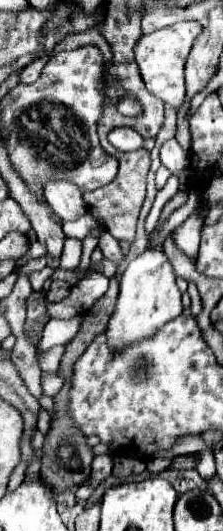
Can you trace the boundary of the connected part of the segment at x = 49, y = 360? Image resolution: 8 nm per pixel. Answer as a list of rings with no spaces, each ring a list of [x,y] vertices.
[[[64,345],[60,347],[54,347],[50,351],[46,351],[44,355],[38,355],[38,365],[42,369],[42,373],[50,373],[50,375],[56,375],[58,373],[58,365],[60,365],[60,357],[64,353]]]

